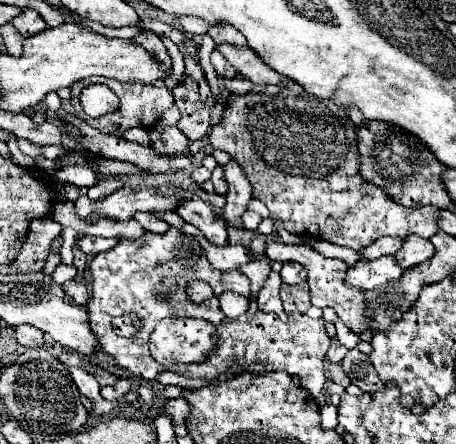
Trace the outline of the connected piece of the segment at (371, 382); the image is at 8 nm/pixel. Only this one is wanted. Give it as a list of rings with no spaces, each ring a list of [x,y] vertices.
[[[358,349],[348,351],[348,355],[342,361],[342,367],[346,371],[346,375],[352,379],[352,383],[356,387],[360,387],[364,393],[374,393],[374,391],[382,391],[384,383],[378,379],[370,357],[366,353],[360,353]]]

